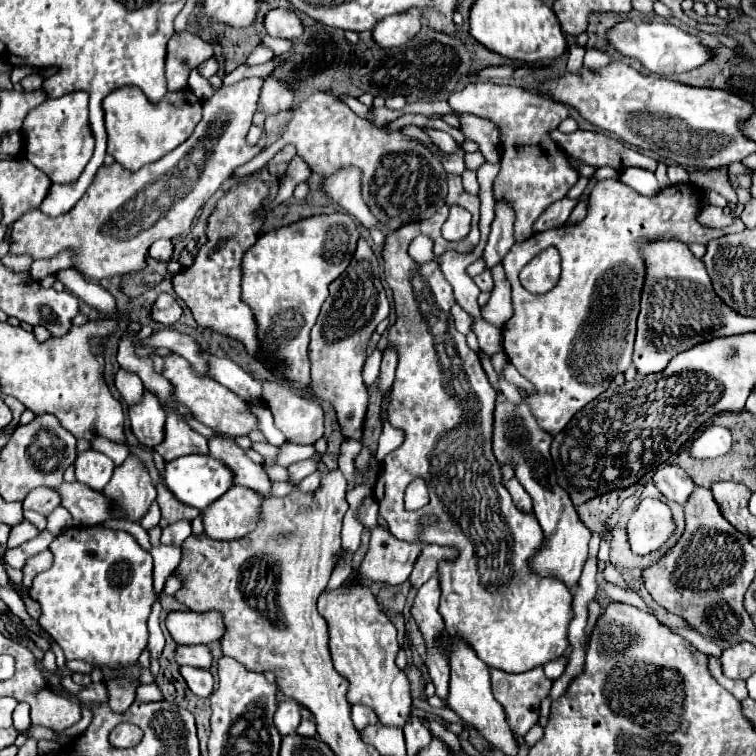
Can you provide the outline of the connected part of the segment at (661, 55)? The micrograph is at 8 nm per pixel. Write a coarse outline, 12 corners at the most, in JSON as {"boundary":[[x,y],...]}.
{"boundary":[[625,21],[607,37],[661,77],[713,59],[699,35]]}

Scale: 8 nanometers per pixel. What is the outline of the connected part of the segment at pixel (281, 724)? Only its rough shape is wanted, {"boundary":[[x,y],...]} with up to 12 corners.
{"boundary":[[289,699],[275,711],[281,735],[295,733],[301,715],[299,703]]}

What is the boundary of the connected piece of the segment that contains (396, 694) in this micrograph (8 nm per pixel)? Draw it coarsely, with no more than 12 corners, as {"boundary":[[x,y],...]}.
{"boundary":[[367,585],[323,593],[347,701],[379,723],[411,721],[397,629]]}

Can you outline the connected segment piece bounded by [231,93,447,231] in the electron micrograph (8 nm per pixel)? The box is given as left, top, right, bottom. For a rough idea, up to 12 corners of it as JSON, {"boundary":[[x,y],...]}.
{"boundary":[[327,93],[231,177],[289,143],[317,175],[363,171],[389,231],[445,205],[447,173],[425,145],[387,133]]}

